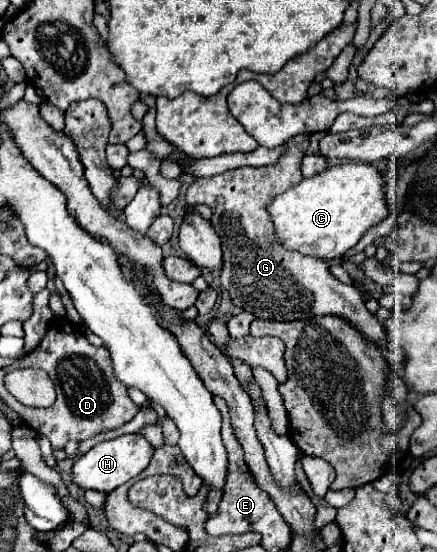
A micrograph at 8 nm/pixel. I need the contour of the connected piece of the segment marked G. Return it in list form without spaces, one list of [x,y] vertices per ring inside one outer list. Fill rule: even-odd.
[[[299,135],[287,141],[289,149],[279,163],[269,167],[239,167],[213,177],[199,177],[187,189],[187,203],[205,203],[213,209],[211,225],[221,239],[223,271],[221,285],[231,295],[235,307],[251,311],[257,319],[297,321],[319,315],[335,315],[353,325],[363,337],[399,369],[405,359],[397,359],[389,349],[389,331],[363,301],[357,287],[337,281],[325,261],[293,253],[273,241],[273,221],[269,221],[269,201],[297,185],[303,177],[299,171],[301,157],[309,147],[309,137]]]

